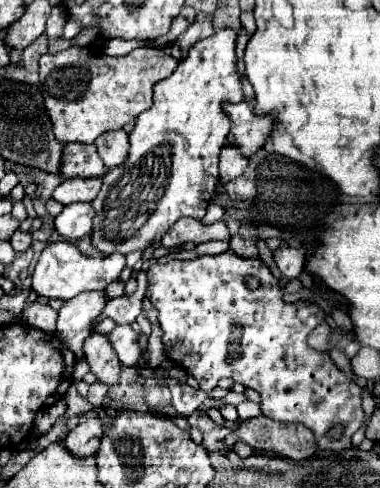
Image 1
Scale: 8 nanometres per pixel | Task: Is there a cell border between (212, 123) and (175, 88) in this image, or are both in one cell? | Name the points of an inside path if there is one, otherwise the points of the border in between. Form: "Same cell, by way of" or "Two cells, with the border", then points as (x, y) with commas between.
Same cell, by way of (215, 122)

